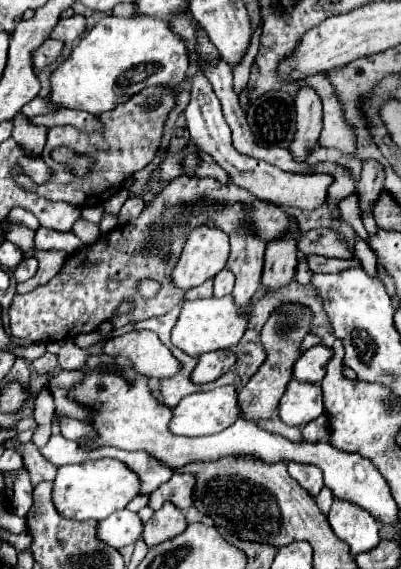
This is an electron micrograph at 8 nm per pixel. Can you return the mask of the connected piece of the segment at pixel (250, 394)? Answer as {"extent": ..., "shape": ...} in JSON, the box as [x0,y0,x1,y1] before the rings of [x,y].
{"extent":[237,304,311,422],"shape":[[[285,304],[271,314],[271,318],[267,320],[261,332],[261,342],[265,346],[267,360],[245,386],[237,388],[241,418],[259,422],[259,420],[267,420],[273,416],[273,412],[277,410],[277,400],[281,398],[281,392],[285,390],[285,384],[293,378],[291,364],[295,364],[297,356],[301,354],[299,344],[309,330],[309,322],[311,322],[311,312],[299,304]]]}

